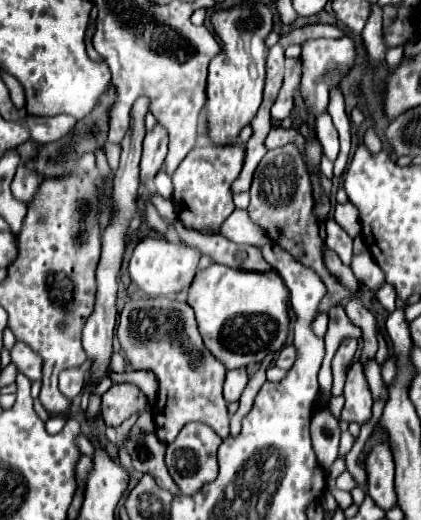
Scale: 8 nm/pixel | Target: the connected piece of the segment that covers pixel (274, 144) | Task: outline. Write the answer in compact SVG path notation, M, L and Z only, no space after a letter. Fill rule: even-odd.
M271 124L271 132L267 134L265 139L265 146L268 150L272 150L287 144L287 142L297 142L297 146L301 148L303 152L303 136L301 134L295 134L291 128L281 128L281 126L273 126Z

